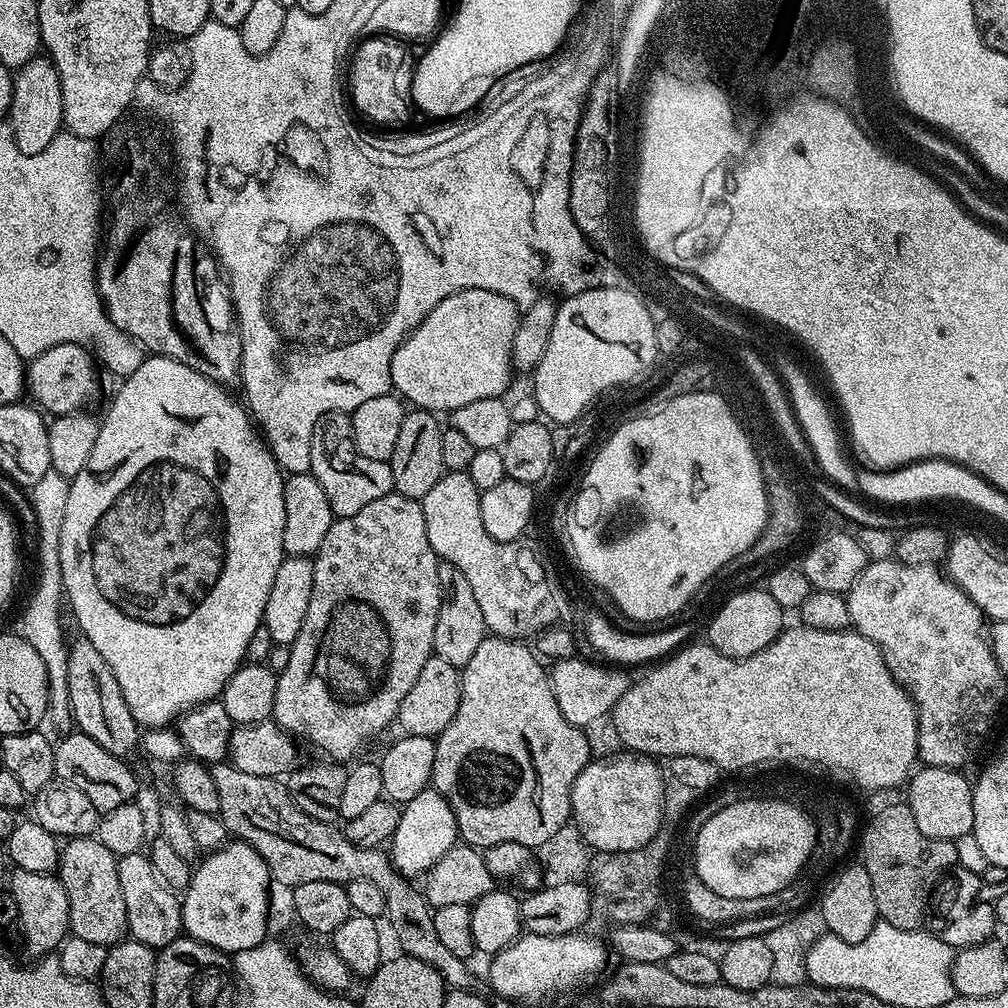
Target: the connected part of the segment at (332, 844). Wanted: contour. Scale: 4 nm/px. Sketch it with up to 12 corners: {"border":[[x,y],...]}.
{"border":[[211,765],[225,828],[273,881],[369,880],[399,951],[472,988],[387,851],[310,818],[274,776]]}

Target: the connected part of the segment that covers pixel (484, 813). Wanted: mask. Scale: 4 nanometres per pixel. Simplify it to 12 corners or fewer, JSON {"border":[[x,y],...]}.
{"border":[[527,643],[433,654],[395,723],[435,738],[459,839],[539,850],[589,737]]}

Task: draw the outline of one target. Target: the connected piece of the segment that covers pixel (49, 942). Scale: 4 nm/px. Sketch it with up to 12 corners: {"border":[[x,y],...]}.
{"border":[[15,869],[10,891],[32,958],[69,935],[59,875]]}

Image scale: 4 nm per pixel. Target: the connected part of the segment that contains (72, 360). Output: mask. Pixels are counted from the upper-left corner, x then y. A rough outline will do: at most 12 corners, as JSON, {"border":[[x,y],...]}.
{"border":[[82,344],[27,361],[27,395],[49,417],[87,409],[97,361]]}

